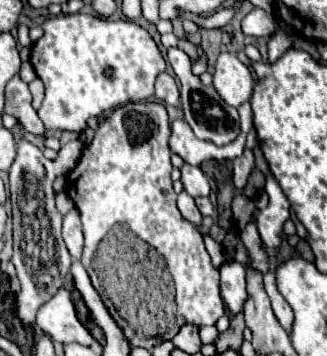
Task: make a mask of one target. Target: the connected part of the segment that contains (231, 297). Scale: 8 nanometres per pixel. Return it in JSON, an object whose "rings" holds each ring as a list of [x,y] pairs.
{"rings":[[[225,262],[221,266],[221,298],[231,310],[231,314],[243,312],[243,304],[247,300],[247,284],[245,284],[245,268],[237,262]]]}

